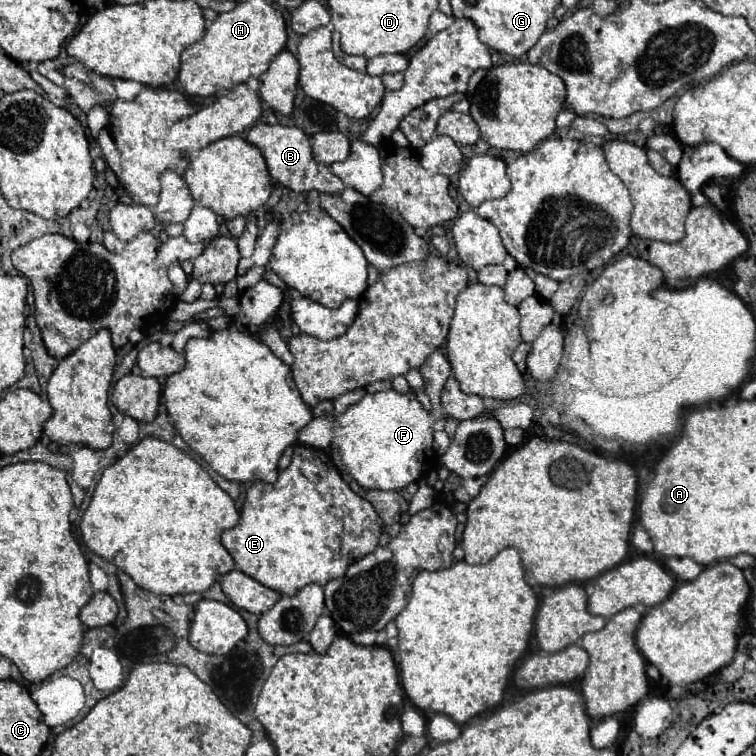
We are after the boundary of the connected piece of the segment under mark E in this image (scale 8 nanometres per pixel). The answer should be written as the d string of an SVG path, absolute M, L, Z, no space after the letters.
M297 444L291 464L279 472L277 482L253 482L245 496L245 506L239 514L235 528L223 532L221 542L235 560L235 566L273 588L279 594L295 594L307 584L325 586L333 578L341 578L351 562L363 558L377 548L383 522L379 520L373 506L357 496L349 484L337 472L329 452L321 452L315 446Z

